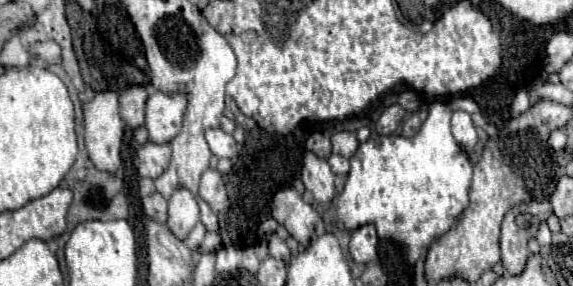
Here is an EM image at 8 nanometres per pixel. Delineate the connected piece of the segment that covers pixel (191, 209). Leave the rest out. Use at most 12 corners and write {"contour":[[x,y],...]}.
{"contour":[[180,187],[168,199],[170,231],[184,239],[200,221],[198,197]]}

